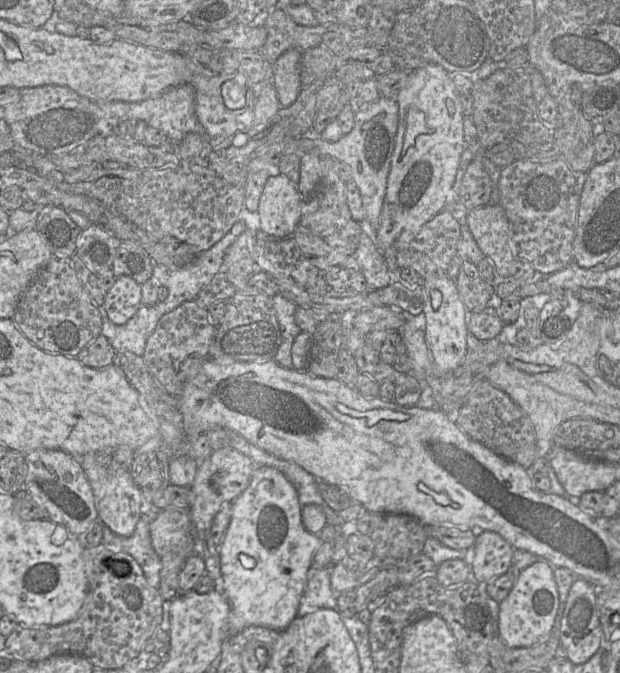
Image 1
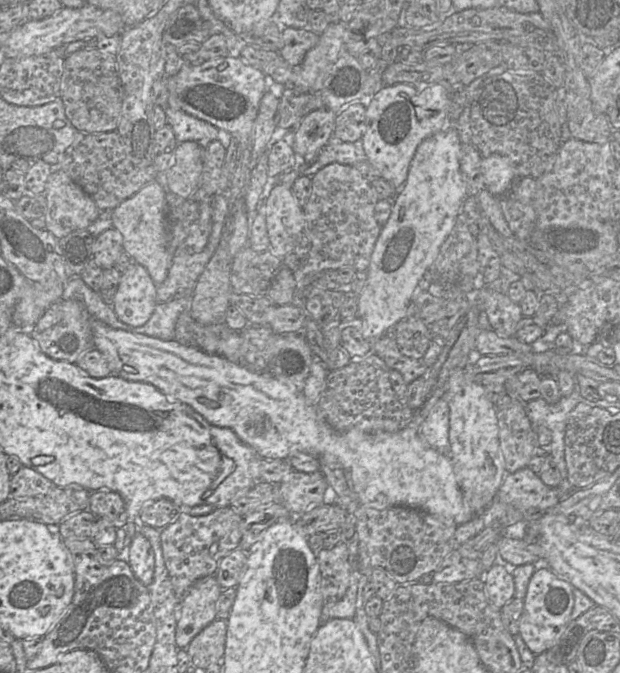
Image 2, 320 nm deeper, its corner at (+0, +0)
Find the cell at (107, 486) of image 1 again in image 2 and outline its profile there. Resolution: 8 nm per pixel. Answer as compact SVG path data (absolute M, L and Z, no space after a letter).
M139 532L131 540L127 563L135 577L144 586L149 586L154 575L154 553L148 539Z

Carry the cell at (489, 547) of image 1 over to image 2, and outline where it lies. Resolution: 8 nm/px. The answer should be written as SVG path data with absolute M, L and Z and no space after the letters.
M496 562L483 576L490 601L499 609L515 597L514 576L503 562Z

